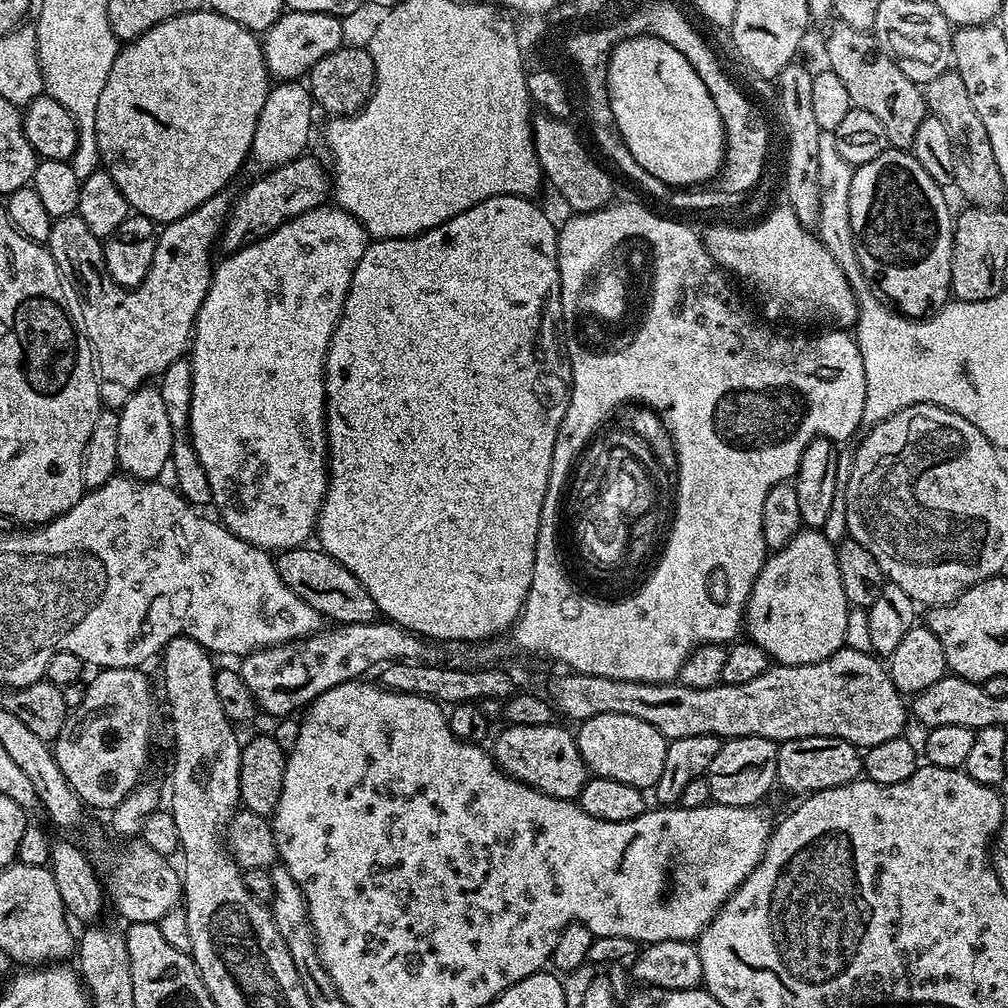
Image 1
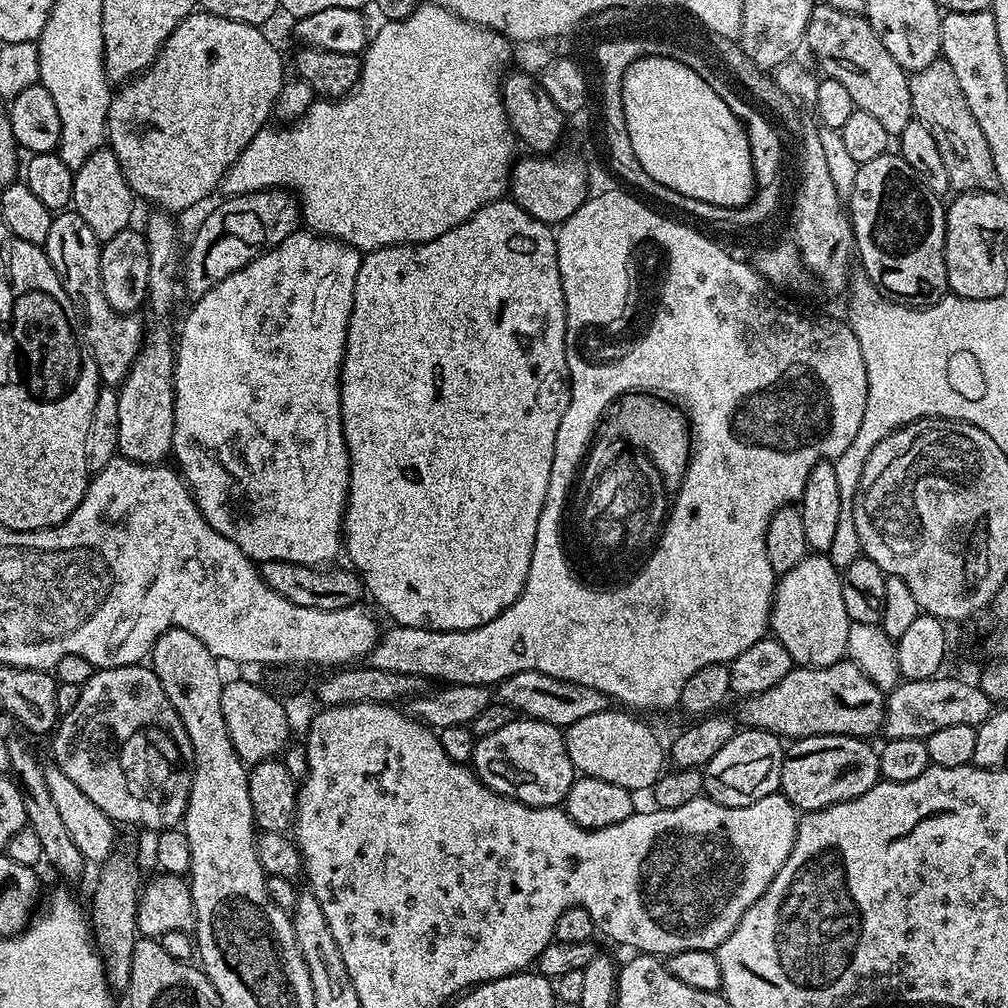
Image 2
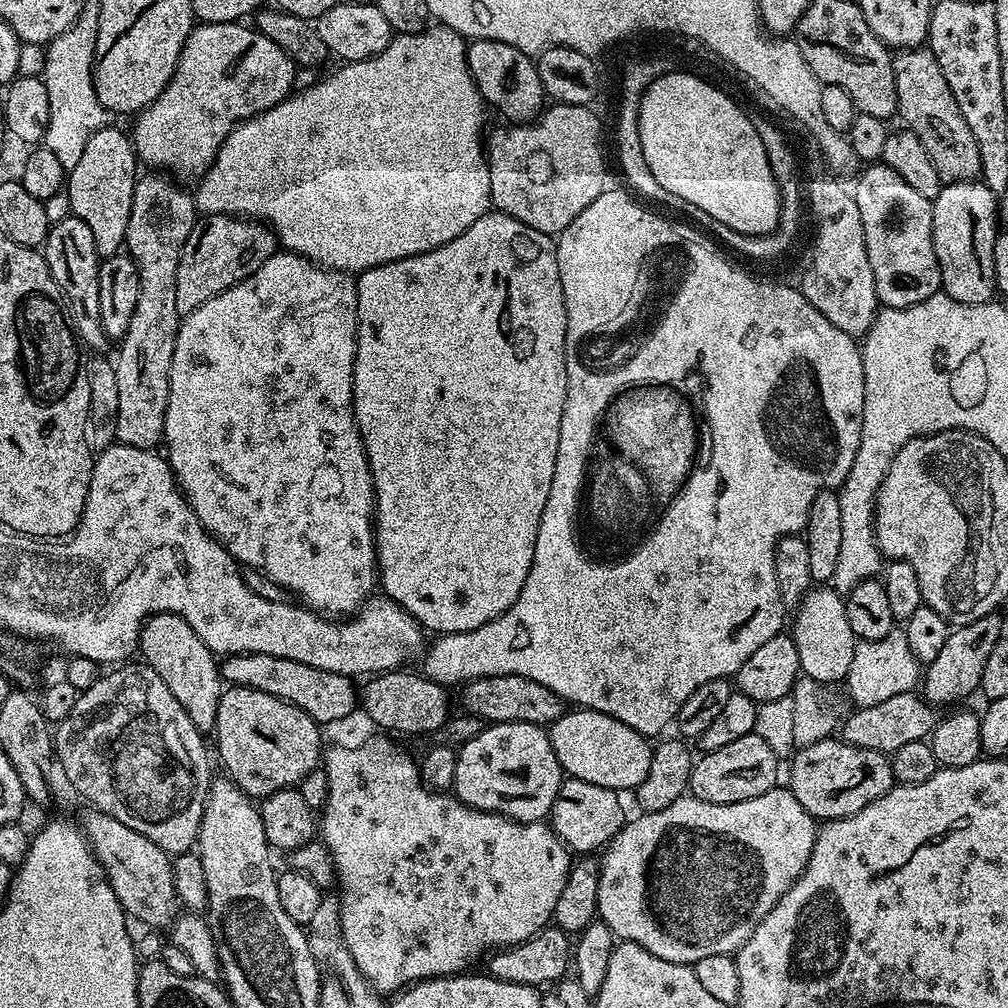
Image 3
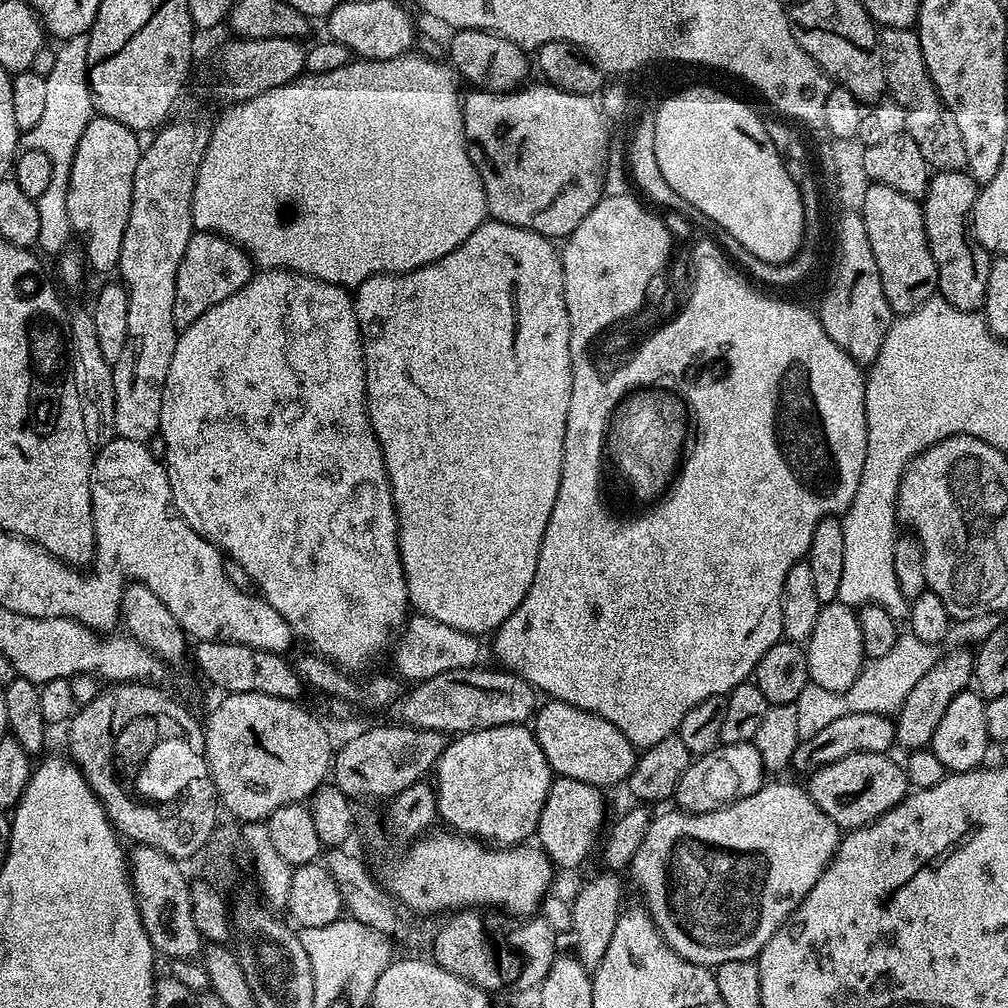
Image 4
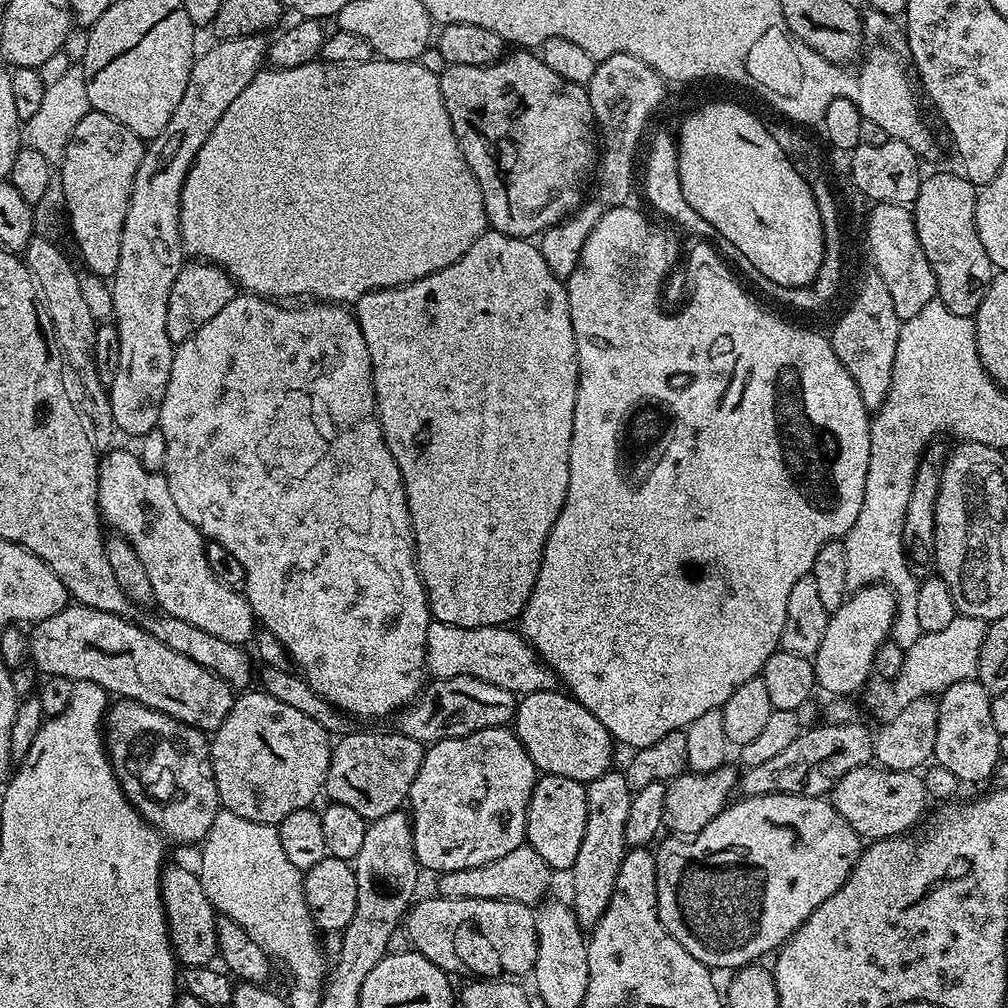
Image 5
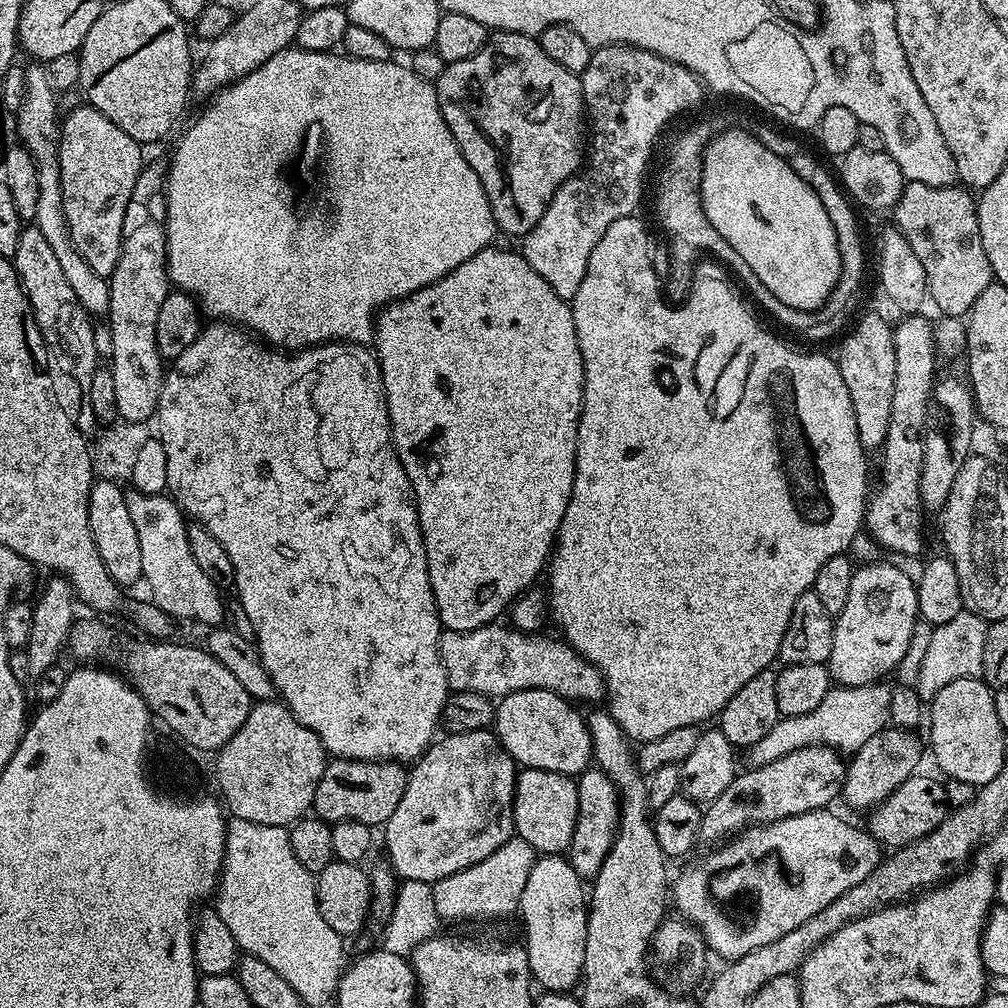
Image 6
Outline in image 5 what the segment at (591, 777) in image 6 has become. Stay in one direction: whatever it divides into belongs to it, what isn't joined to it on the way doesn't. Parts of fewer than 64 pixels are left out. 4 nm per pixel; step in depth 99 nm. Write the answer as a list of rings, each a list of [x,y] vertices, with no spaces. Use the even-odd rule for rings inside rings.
[[[609,770],[606,774],[598,774],[598,778],[588,781],[586,785],[586,834],[582,834],[582,846],[579,847],[578,858],[574,858],[574,866],[570,870],[570,907],[576,921],[585,930],[595,928],[602,914],[606,914],[606,906],[610,906],[610,898],[616,889],[618,870],[622,866],[626,851],[626,818],[634,789],[630,786],[627,775],[623,771],[616,771]]]

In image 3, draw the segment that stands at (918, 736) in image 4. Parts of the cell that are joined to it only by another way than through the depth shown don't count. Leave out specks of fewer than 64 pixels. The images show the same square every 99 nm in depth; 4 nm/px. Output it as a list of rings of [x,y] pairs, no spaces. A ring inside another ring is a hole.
[[[998,612],[984,615],[974,622],[961,624],[949,631],[946,642],[942,642],[938,658],[934,658],[934,662],[926,665],[922,672],[922,695],[929,704],[952,704],[979,689],[982,670],[986,670],[986,658],[990,658],[990,650],[994,650],[994,646],[1002,638],[1000,615]]]

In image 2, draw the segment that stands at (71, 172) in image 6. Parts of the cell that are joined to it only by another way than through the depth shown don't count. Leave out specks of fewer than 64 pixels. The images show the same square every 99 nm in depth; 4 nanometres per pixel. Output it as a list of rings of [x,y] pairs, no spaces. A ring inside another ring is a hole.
[[[105,146],[94,150],[86,162],[74,174],[74,190],[72,191],[71,207],[94,230],[97,240],[103,242],[114,238],[122,229],[129,227],[132,221],[132,187],[126,182],[122,166],[111,148]]]

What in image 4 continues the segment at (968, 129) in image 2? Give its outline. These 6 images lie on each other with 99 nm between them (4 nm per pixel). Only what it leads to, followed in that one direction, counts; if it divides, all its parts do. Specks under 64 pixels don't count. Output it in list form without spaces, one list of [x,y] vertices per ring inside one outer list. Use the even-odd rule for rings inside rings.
[[[880,28],[880,53],[886,70],[888,83],[887,95],[904,111],[903,131],[907,132],[914,142],[918,142],[918,150],[922,150],[922,158],[926,158],[929,169],[936,172],[962,172],[968,167],[966,162],[966,146],[962,143],[962,133],[958,131],[958,122],[954,122],[954,114],[942,102],[930,74],[926,70],[926,58],[922,58],[922,46],[918,42],[918,34],[912,28]]]

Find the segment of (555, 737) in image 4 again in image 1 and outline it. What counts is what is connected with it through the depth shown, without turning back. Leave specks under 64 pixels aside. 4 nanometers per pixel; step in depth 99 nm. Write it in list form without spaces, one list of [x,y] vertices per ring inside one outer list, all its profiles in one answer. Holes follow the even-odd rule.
[[[598,714],[594,718],[583,721],[575,729],[576,745],[592,776],[614,778],[614,782],[626,782],[626,786],[634,786],[641,790],[655,789],[658,778],[662,774],[662,766],[666,763],[668,740],[650,722],[642,722],[642,718],[630,718],[630,714]]]

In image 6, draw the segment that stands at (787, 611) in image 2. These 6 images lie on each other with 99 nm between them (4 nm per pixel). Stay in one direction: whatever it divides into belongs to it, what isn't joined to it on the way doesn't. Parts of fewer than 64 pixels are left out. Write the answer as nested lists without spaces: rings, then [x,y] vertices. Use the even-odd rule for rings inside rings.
[[[864,562],[857,567],[850,582],[850,595],[846,597],[846,606],[842,606],[840,615],[835,617],[832,626],[832,645],[827,666],[833,681],[845,688],[863,688],[875,685],[885,679],[887,672],[895,673],[910,644],[914,626],[918,623],[918,594],[916,581],[906,578],[894,562]]]

